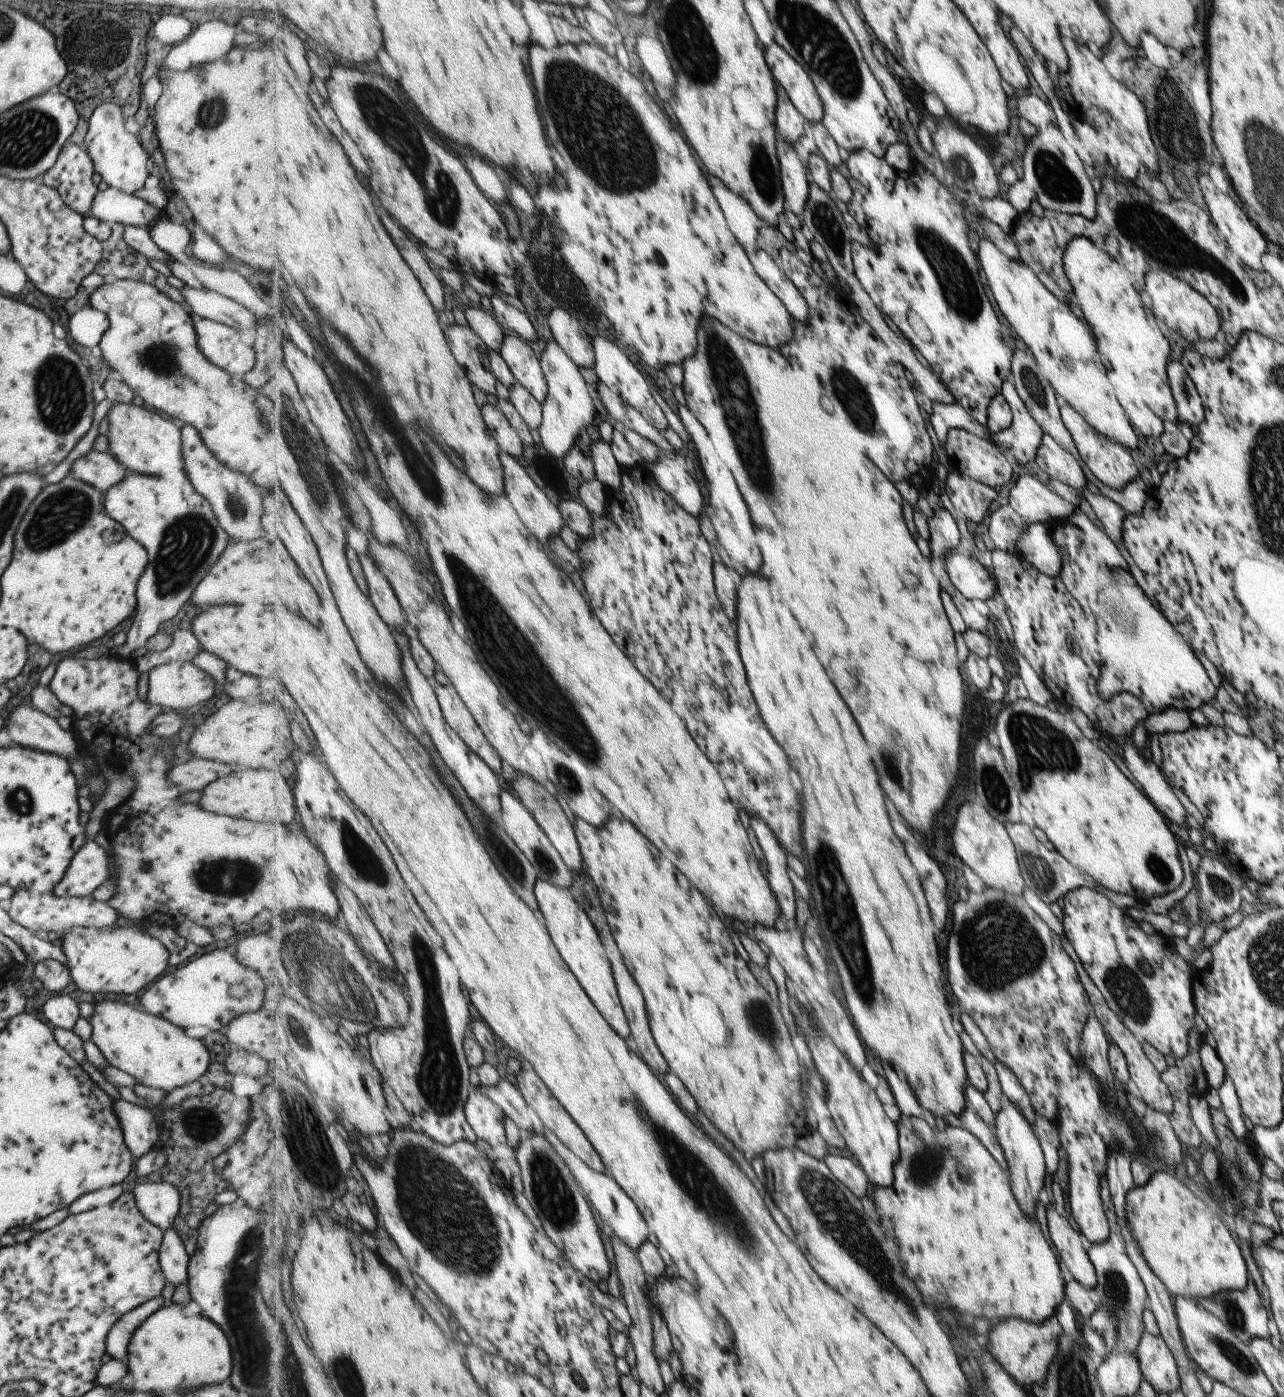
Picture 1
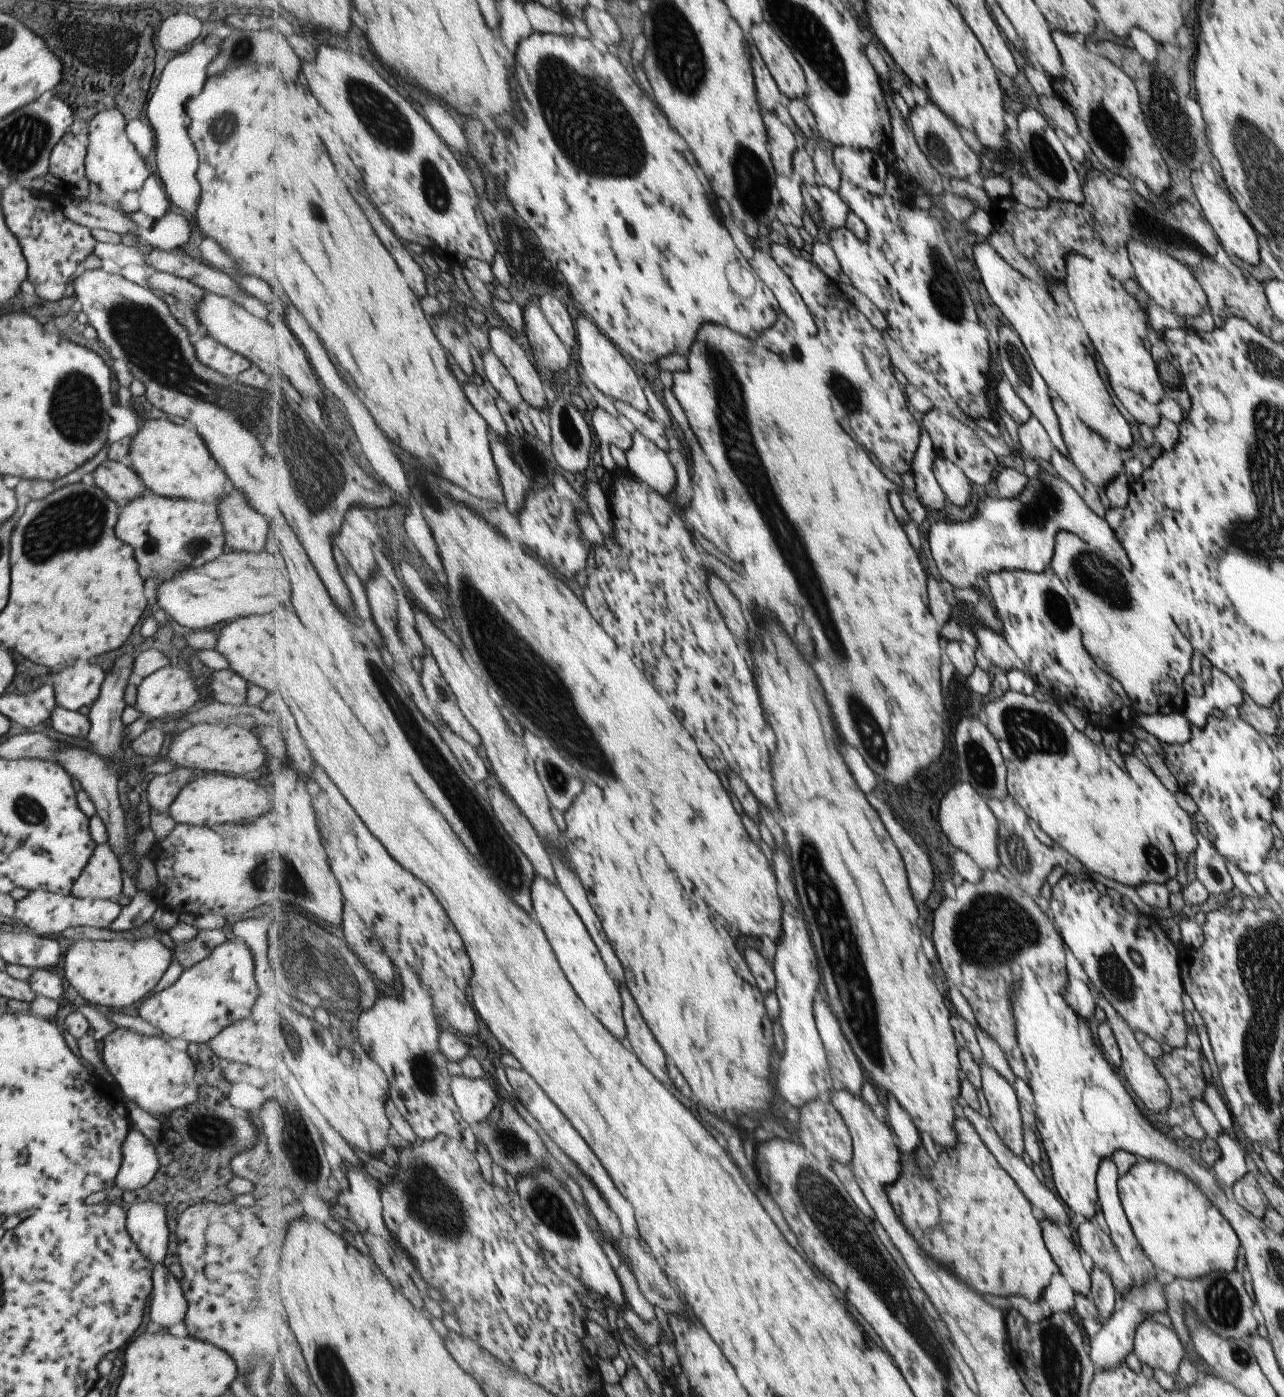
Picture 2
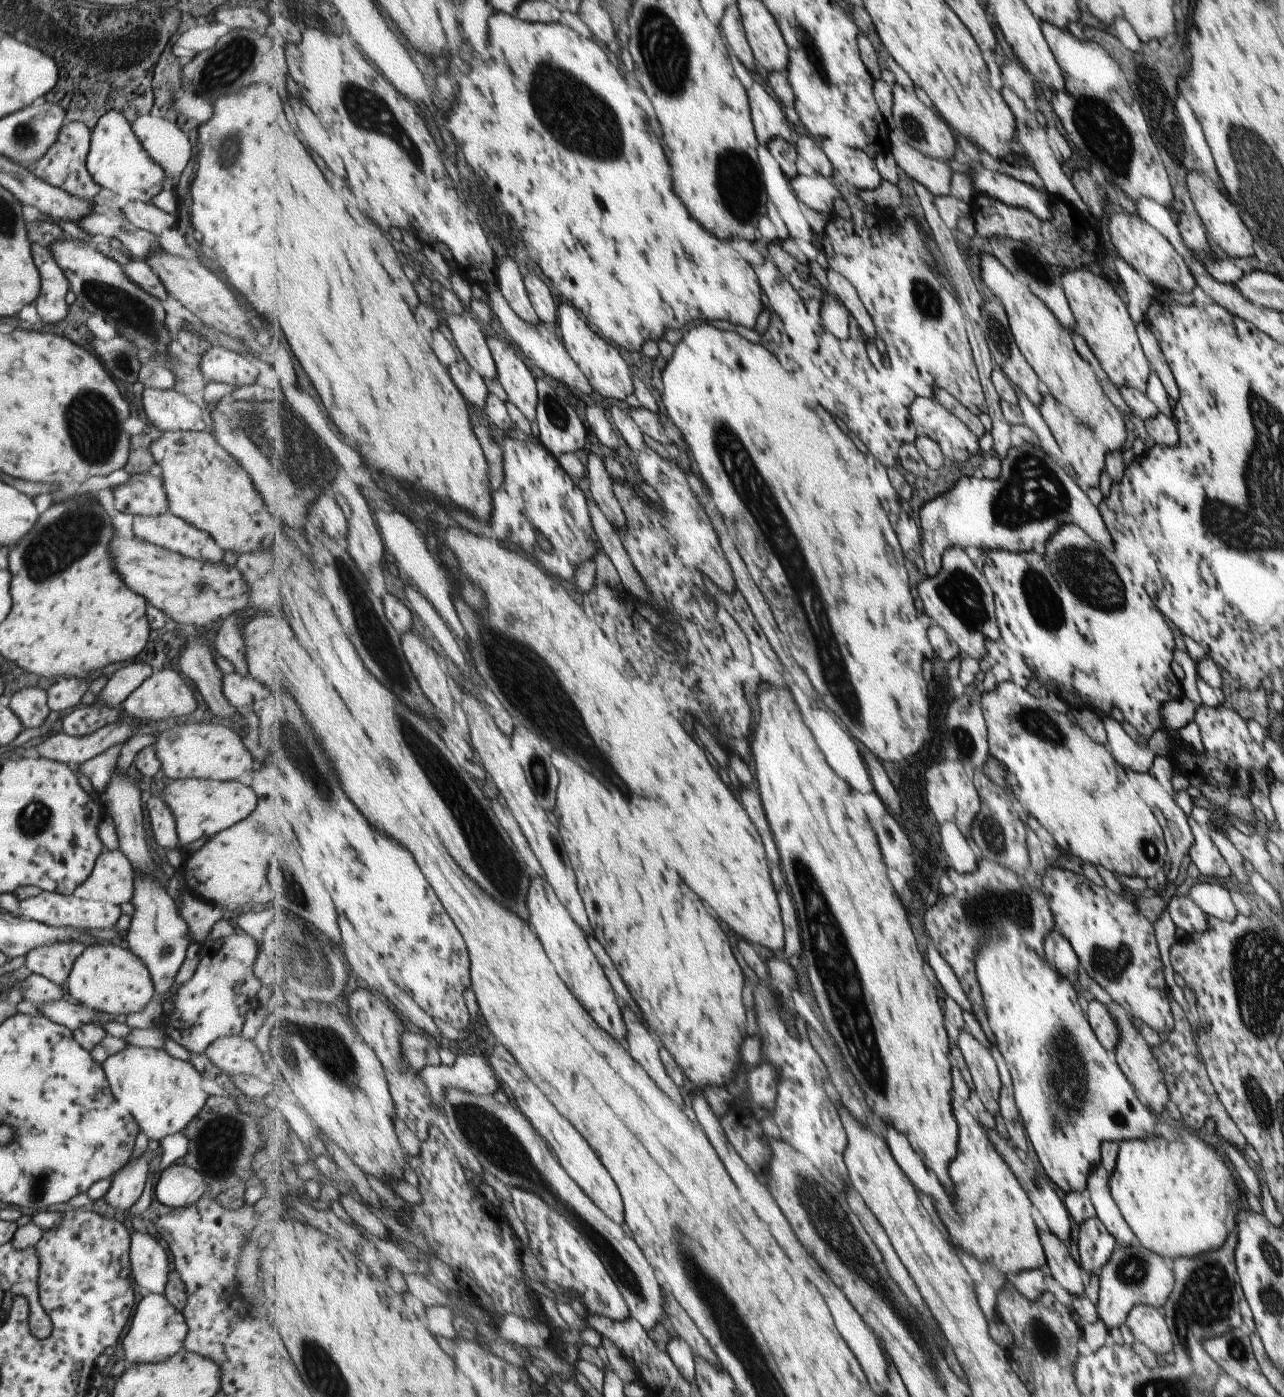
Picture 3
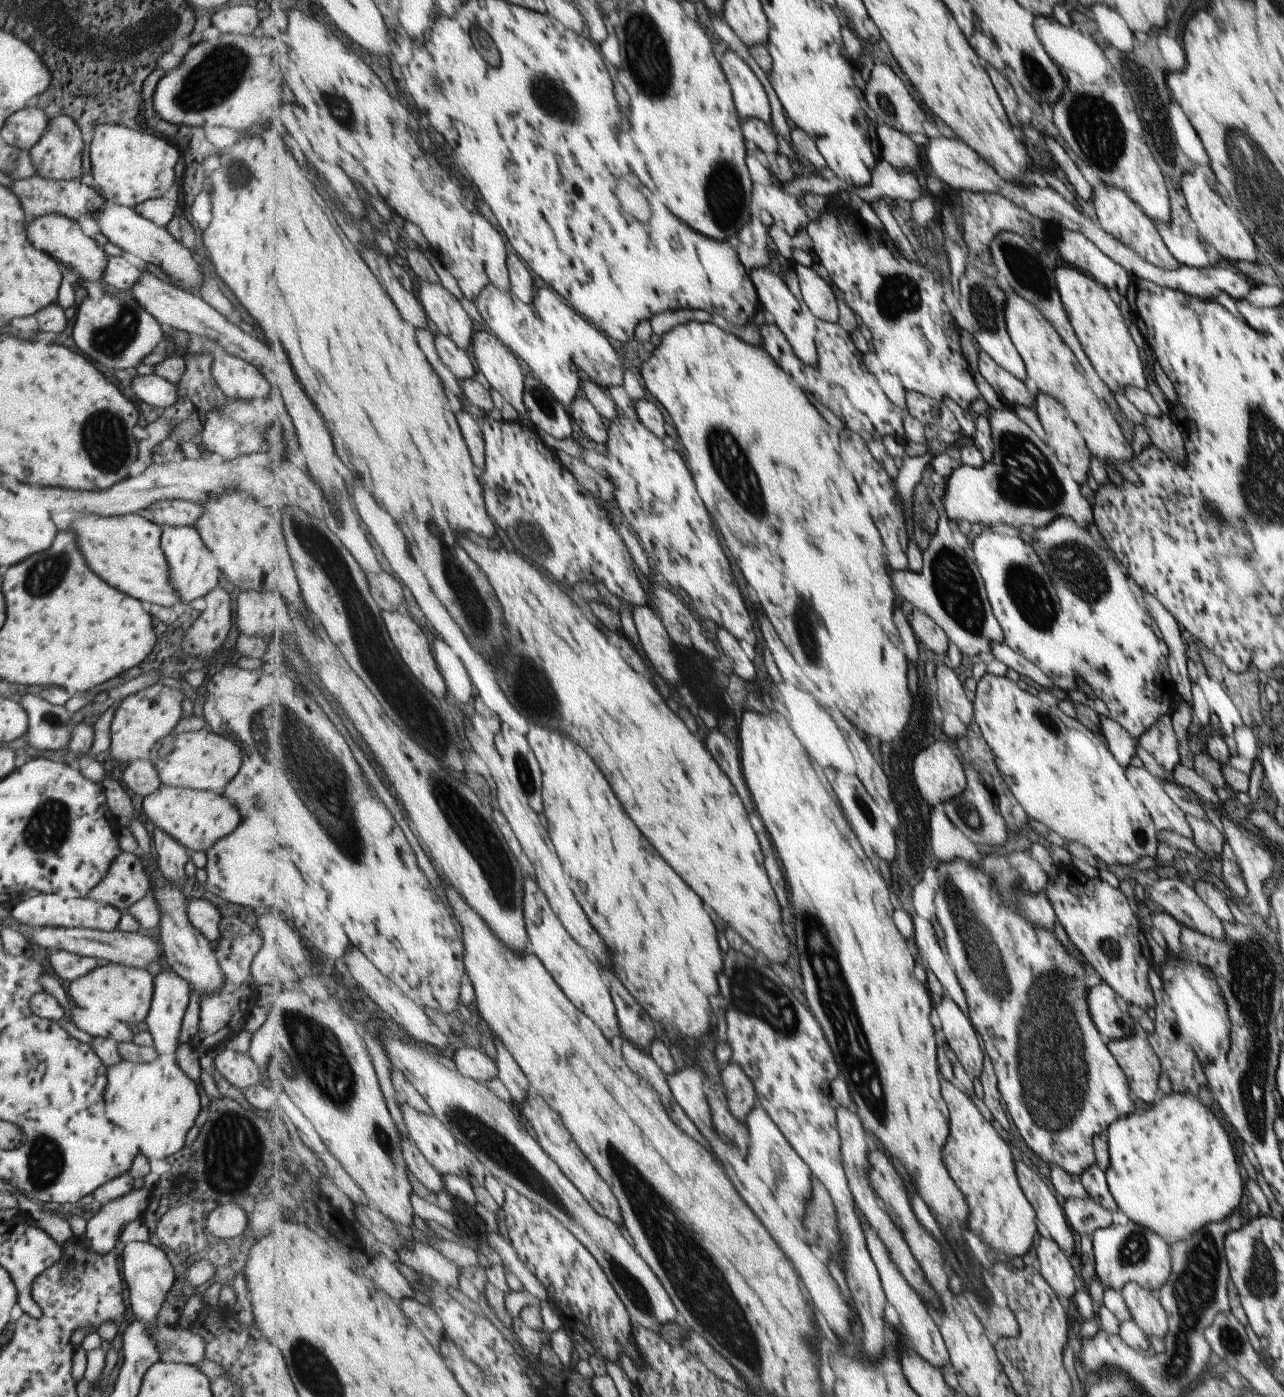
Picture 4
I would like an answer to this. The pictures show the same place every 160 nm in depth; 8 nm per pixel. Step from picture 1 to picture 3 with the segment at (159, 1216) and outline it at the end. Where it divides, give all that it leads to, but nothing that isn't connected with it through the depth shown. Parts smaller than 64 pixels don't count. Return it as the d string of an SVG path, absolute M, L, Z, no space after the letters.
M132 1231L128 1257L131 1279L143 1294L164 1294L167 1276L167 1254L164 1248L148 1233Z

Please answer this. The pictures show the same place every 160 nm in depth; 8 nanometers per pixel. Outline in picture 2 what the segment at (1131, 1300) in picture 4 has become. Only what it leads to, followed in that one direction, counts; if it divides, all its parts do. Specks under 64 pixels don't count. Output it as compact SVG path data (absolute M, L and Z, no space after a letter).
M1150 1319L1141 1323L1134 1331L1134 1354L1138 1361L1153 1369L1161 1369L1165 1374L1177 1374L1177 1366L1185 1356L1185 1346L1169 1327L1164 1327Z

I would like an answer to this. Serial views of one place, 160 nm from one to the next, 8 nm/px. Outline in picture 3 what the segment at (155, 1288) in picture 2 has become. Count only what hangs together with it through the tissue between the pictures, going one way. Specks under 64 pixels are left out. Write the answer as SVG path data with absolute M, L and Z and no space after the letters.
M143 1292L139 1300L131 1327L121 1340L124 1360L127 1365L135 1363L158 1363L167 1360L181 1350L188 1326L182 1312L166 1301L165 1295Z

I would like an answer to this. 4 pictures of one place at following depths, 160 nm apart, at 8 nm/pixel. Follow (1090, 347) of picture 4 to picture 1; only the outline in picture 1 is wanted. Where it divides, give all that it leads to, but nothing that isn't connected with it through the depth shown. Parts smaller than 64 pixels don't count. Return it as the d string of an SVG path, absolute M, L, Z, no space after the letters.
M1083 236L1072 238L1067 243L1062 267L1072 288L1071 299L1079 306L1085 322L1094 332L1105 362L1111 363L1111 370L1121 374L1121 378L1125 374L1135 376L1145 406L1162 422L1175 422L1176 404L1173 404L1165 376L1165 366L1171 354L1170 344L1159 332L1151 310L1141 304L1125 267Z

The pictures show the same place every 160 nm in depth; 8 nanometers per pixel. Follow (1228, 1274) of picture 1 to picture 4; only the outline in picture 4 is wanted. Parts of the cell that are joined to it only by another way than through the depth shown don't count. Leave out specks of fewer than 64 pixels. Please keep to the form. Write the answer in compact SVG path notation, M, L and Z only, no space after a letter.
M1171 1091L1169 1095L1163 1095L1159 1101L1150 1107L1151 1109L1143 1112L1141 1116L1133 1113L1124 1119L1116 1120L1107 1128L1105 1134L1109 1162L1108 1169L1104 1172L1104 1175L1116 1206L1127 1216L1128 1220L1147 1231L1159 1235L1168 1245L1172 1245L1178 1241L1189 1239L1195 1232L1206 1225L1221 1223L1223 1219L1229 1217L1231 1212L1233 1213L1233 1210L1236 1210L1239 1206L1239 1200L1241 1200L1241 1194L1243 1194L1243 1182L1241 1182L1241 1176L1239 1176L1239 1166L1235 1162L1235 1152L1233 1152L1231 1142L1229 1142L1229 1136L1225 1134L1225 1130L1219 1124L1219 1120L1211 1114L1207 1107L1200 1103L1198 1096L1189 1093L1173 1093Z

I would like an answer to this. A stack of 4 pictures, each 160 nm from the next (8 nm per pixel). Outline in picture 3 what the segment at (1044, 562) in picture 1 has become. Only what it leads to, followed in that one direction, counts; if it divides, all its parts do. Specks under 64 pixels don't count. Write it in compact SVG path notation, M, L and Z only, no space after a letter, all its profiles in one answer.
M1014 438L1014 445L1008 450L1008 453L1000 459L1000 475L999 478L990 481L989 479L976 479L973 476L963 476L958 479L956 484L953 484L952 489L948 492L941 494L940 496L936 496L935 499L926 502L923 508L920 510L920 522L922 528L922 539L923 539L923 559L925 560L926 570L929 576L935 576L941 570L941 555L944 550L948 548L957 547L963 550L965 548L977 548L980 552L987 552L992 550L998 551L1007 551L1010 553L1026 553L1027 551L1033 550L1041 550L1043 544L1045 544L1046 540L1059 528L1059 525L1062 524L1072 524L1077 525L1093 542L1100 544L1103 548L1107 548L1107 550L1114 550L1112 538L1110 533L1107 530L1107 524L1102 519L1101 512L1097 512L1097 508L1089 502L1089 498L1073 484L1073 480L1057 466L1057 463L1053 458L1049 458L1049 455L1043 451L1041 448L1036 446L1031 446L1019 439Z

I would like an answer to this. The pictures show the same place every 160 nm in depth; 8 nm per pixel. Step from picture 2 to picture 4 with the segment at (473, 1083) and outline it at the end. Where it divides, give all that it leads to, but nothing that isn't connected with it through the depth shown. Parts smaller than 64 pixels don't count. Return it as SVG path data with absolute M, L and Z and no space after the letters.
M463 1047L453 1054L454 1064L467 1078L487 1084L497 1078L497 1064L482 1048Z

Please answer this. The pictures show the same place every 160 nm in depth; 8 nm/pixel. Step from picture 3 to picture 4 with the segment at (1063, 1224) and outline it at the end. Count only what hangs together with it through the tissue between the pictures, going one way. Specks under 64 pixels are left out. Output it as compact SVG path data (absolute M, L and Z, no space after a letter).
M1025 1159L1015 1161L1019 1184L1035 1209L1043 1234L1053 1239L1063 1250L1072 1252L1075 1242L1064 1210L1061 1210L1055 1201L1055 1196L1051 1194L1047 1184L1029 1167Z

